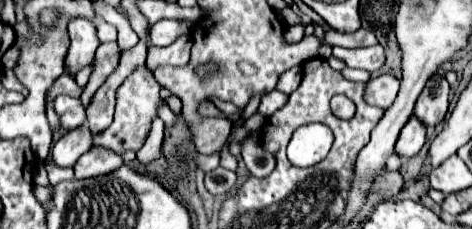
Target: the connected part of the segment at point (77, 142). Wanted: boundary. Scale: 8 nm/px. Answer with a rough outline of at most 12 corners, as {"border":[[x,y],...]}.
{"border":[[86,125],[66,131],[52,147],[60,167],[72,167],[92,147]]}

